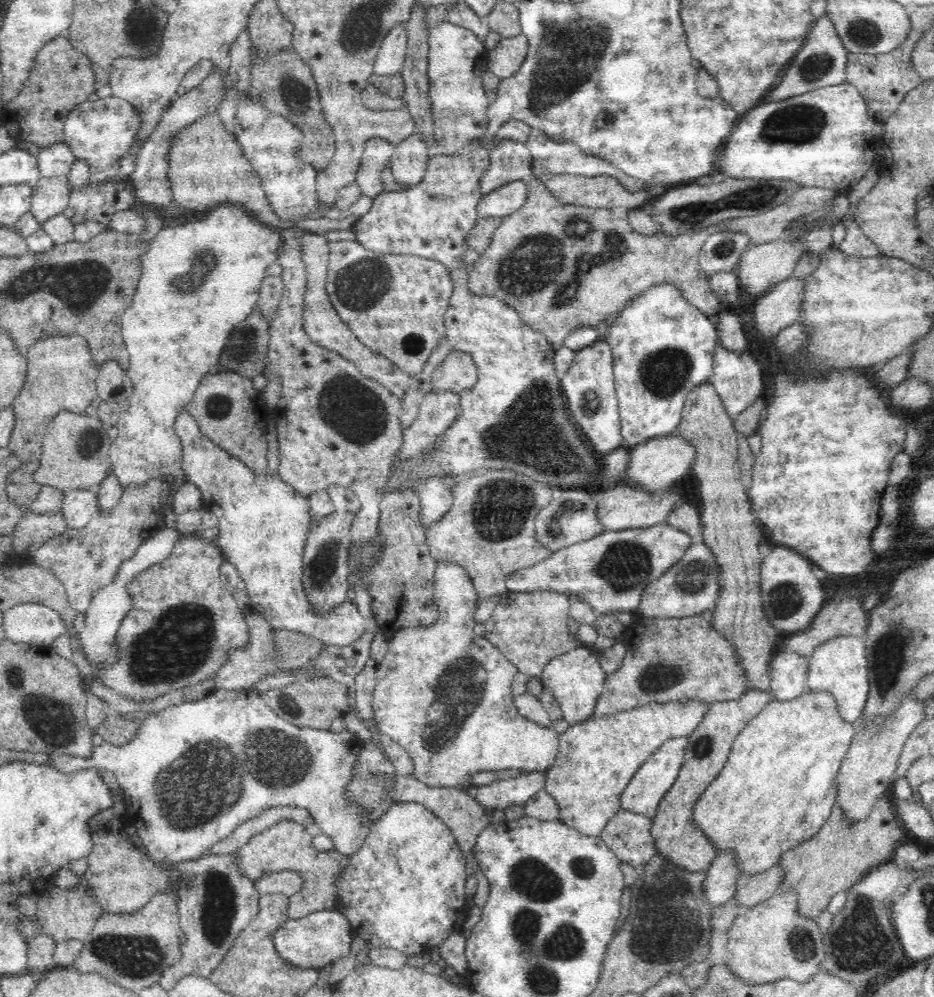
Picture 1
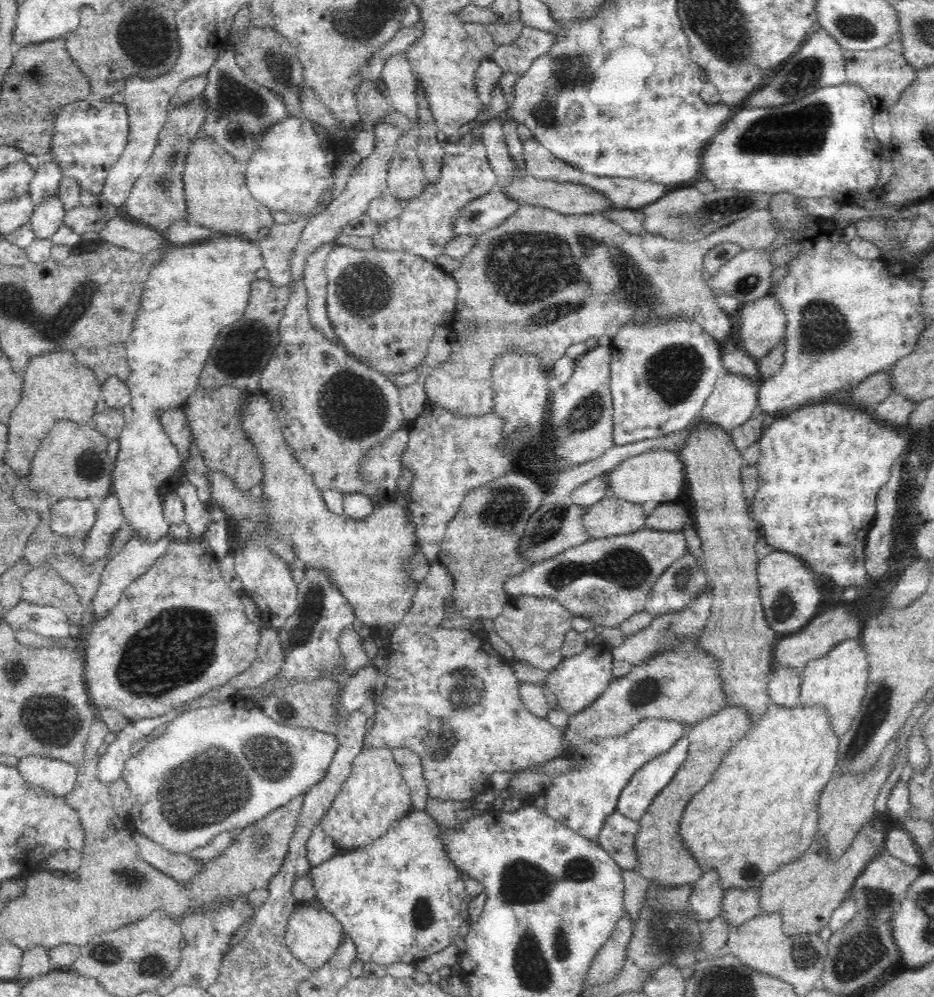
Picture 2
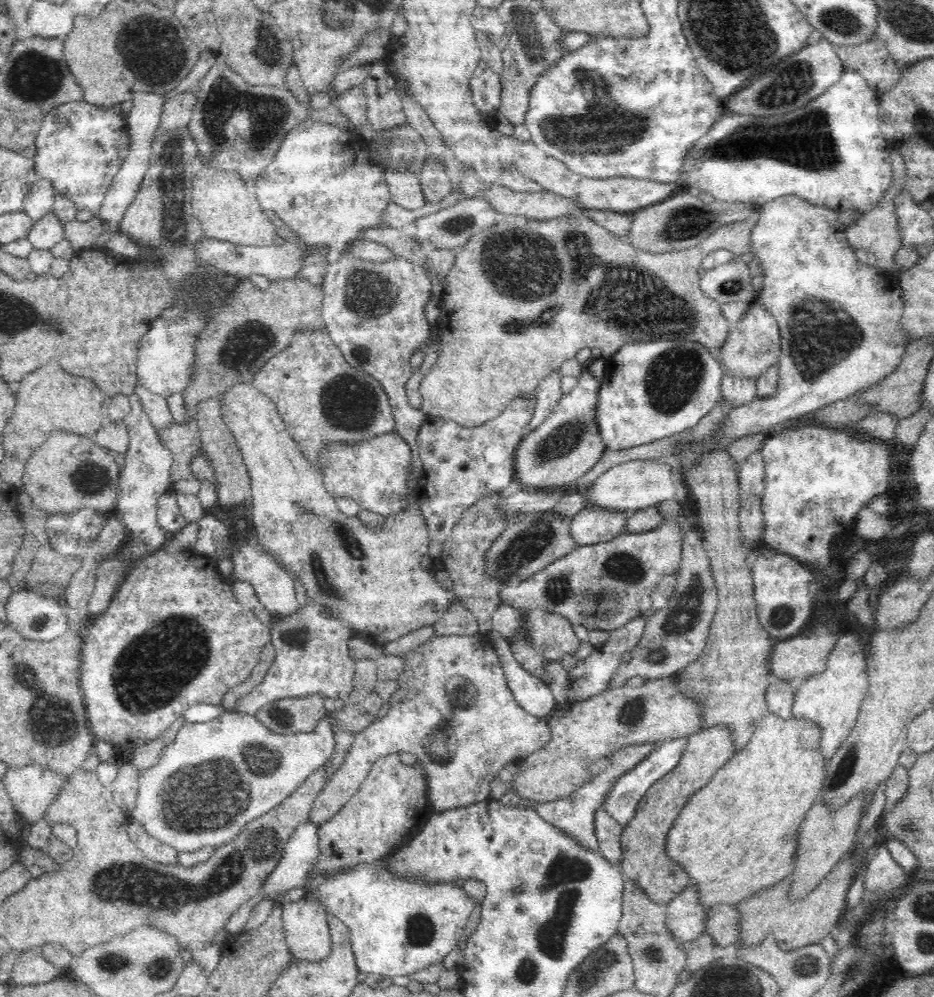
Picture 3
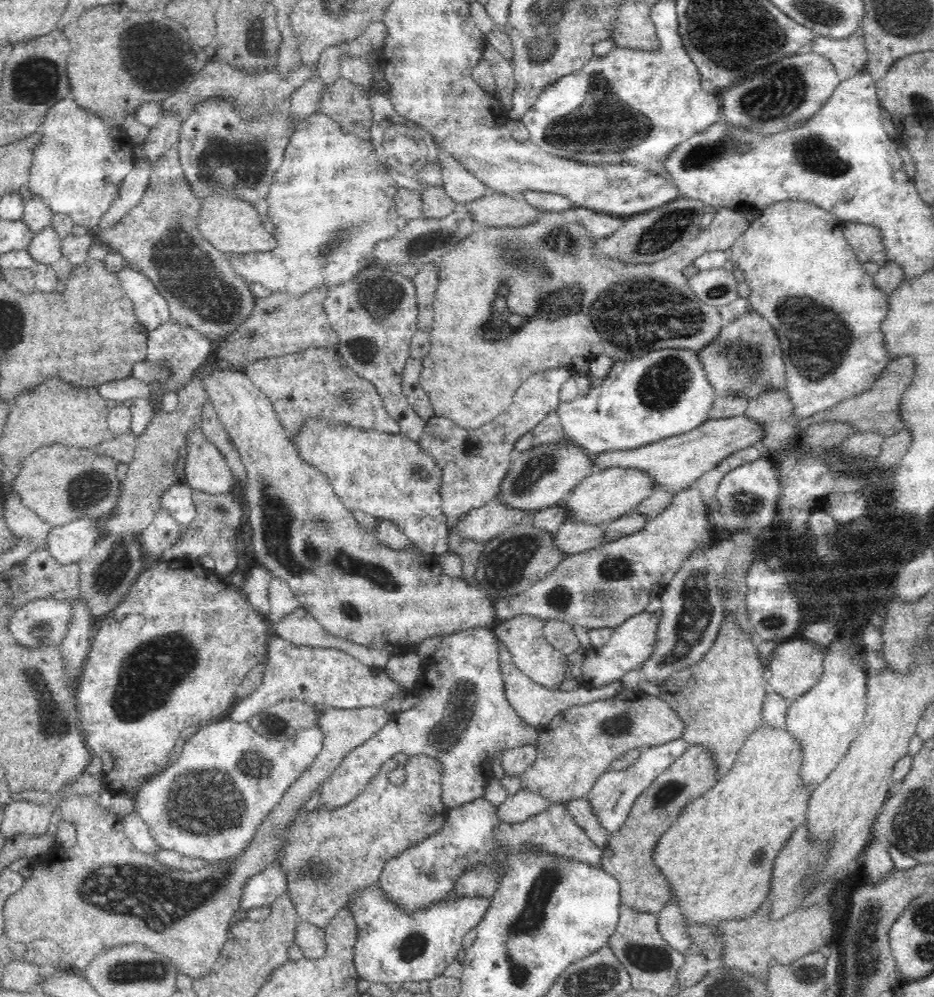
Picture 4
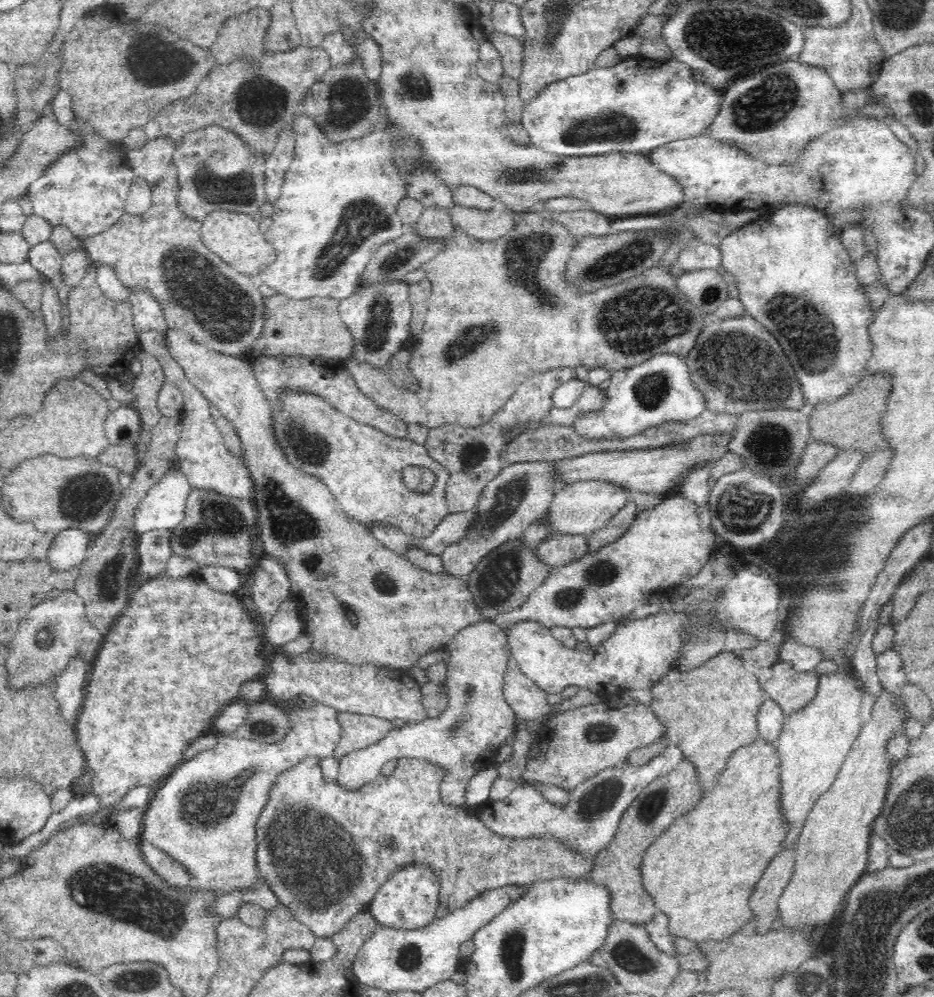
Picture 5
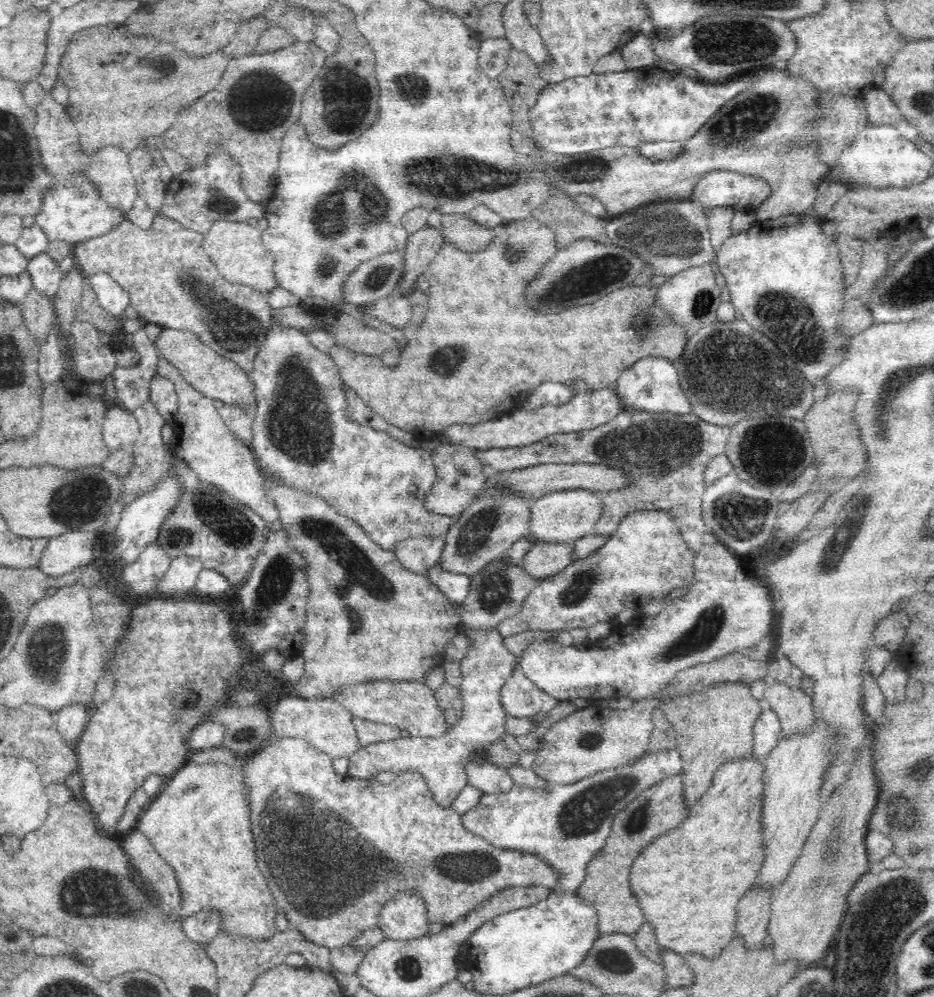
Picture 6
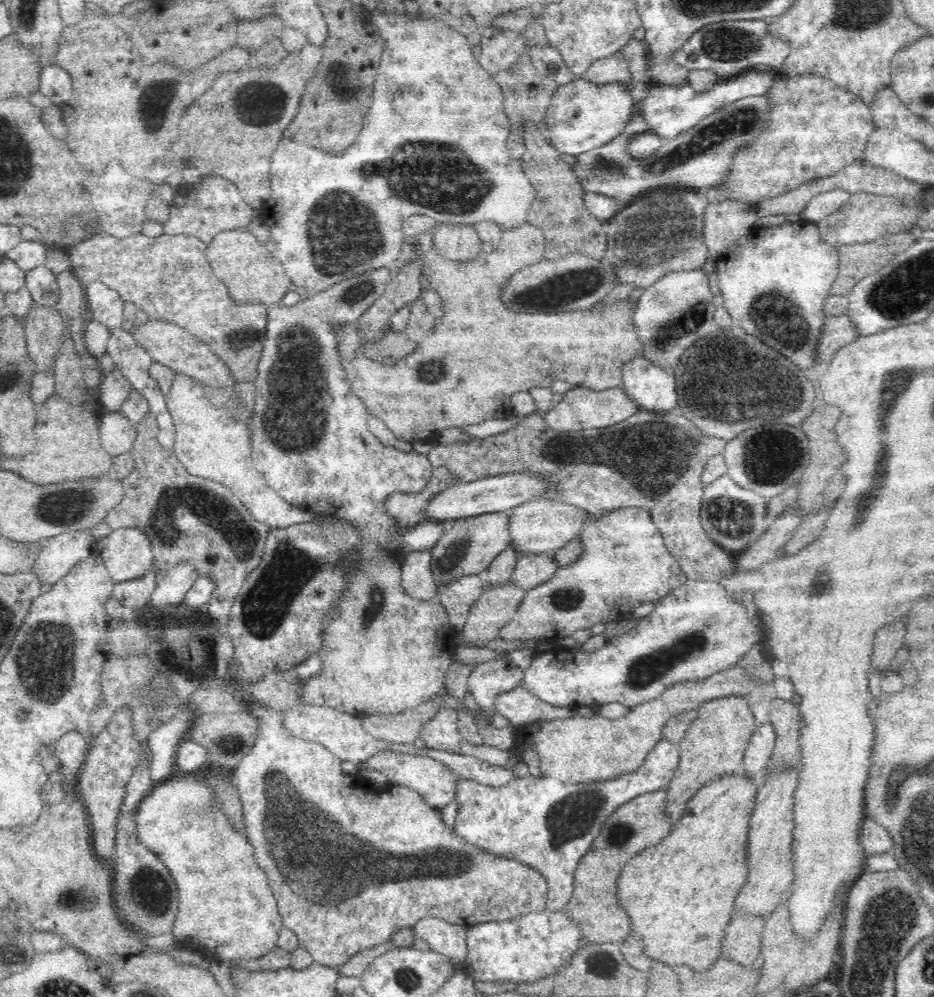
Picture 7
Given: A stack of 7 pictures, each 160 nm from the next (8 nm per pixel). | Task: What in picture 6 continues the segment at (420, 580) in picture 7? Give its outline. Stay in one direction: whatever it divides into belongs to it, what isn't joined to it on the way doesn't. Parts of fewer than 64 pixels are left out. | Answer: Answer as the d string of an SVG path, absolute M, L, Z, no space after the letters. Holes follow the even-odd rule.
M445 536L406 538L394 548L400 564L416 574L428 577L429 570L439 564Z

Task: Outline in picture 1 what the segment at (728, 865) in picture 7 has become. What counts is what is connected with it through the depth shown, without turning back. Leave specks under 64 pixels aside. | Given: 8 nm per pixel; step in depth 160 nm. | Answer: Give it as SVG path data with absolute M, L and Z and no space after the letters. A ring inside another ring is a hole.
M825 690L806 692L804 696L800 694L800 698L792 700L772 699L740 731L724 769L694 805L692 819L696 827L709 838L718 852L736 852L741 875L760 874L776 866L784 853L814 837L830 818L838 796L834 782L840 772L840 762L854 738L852 728L852 724L840 718L835 698Z

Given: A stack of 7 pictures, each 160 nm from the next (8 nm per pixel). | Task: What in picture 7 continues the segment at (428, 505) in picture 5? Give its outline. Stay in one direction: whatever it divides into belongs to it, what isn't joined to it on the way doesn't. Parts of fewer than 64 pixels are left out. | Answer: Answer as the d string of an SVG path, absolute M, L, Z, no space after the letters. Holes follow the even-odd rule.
M390 266L368 270L360 276L340 282L316 295L309 295L295 306L279 304L268 314L267 331L262 357L255 380L255 412L252 418L251 445L253 465L262 478L286 502L300 510L328 514L346 519L358 529L358 535L368 541L388 545L390 550L404 557L420 550L431 550L442 536L443 522L418 523L408 530L397 525L397 520L385 510L385 500L394 493L422 492L433 475L433 466L426 454L405 452L384 446L368 429L371 415L364 401L351 391L344 365L340 360L336 326L356 324L384 292L393 276Z

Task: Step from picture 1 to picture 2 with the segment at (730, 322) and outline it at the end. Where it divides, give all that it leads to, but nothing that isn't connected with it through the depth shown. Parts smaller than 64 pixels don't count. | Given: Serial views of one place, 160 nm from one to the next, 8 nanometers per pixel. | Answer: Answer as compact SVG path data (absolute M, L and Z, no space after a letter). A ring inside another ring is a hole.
M733 331L732 336L721 346L724 353L723 370L725 372L733 372L750 380L755 380L755 382L761 382L761 376L758 374L758 364L743 352L743 348L738 344L736 331Z

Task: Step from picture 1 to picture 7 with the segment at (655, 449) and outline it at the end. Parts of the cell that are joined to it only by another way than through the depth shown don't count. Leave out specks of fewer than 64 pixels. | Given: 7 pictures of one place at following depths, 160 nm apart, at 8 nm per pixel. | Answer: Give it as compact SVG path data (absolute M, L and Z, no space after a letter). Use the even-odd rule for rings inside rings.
M545 496L515 506L510 510L509 531L511 544L520 556L532 554L552 553L572 540L577 540L584 521L589 518L587 510L560 502L550 500Z

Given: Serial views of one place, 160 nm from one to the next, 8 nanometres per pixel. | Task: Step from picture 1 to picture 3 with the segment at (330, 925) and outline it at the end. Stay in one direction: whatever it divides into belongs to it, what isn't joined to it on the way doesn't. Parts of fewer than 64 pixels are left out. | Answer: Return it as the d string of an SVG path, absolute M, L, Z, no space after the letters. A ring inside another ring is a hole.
M306 898L284 904L283 925L290 952L296 960L321 961L332 950L332 939L328 924L328 912L320 903L312 903Z

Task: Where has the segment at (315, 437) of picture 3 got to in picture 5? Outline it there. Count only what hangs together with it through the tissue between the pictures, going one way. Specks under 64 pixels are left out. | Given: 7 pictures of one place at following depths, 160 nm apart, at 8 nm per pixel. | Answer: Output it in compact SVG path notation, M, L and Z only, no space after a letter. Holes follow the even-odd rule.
M299 355L260 357L252 366L259 387L272 404L279 405L282 391L308 391L324 398L341 414L362 425L377 428L394 438L408 436L408 424L392 415L390 411L380 408L371 398L364 396L357 387L353 376L347 371L340 359L321 357L300 357Z

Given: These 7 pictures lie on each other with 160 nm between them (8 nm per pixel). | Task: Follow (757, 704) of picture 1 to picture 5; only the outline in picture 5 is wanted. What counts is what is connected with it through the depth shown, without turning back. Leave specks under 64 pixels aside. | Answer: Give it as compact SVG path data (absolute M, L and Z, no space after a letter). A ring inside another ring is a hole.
M684 760L675 770L672 770L672 772L665 776L656 778L649 786L646 786L638 798L624 811L616 836L601 851L601 855L595 857L592 870L587 876L592 882L601 884L610 891L610 895L612 895L610 912L614 920L623 920L632 924L645 924L656 914L658 911L656 905L654 905L652 897L648 895L641 881L640 868L642 857L652 842L664 834L676 818L680 818L682 814L686 814L688 810L692 810L692 804L696 804L700 798L702 798L702 785L698 781L696 767L689 761Z

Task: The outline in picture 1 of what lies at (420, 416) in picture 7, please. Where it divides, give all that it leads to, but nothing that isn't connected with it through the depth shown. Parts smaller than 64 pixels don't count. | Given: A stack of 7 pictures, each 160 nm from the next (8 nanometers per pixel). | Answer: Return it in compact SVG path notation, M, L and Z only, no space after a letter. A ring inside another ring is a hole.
M533 173L527 181L529 194L520 210L503 218L501 225L492 235L490 246L480 253L473 265L468 266L468 287L472 295L496 297L514 310L518 310L524 324L543 334L554 350L563 346L567 336L570 336L576 327L598 326L603 320L620 314L628 302L637 300L646 291L667 281L680 287L684 299L700 310L700 313L712 323L718 323L723 305L712 293L708 278L700 276L698 258L705 241L720 230L743 232L751 240L752 246L778 240L783 237L785 228L798 216L829 207L836 195L836 192L827 186L802 187L780 206L756 216L731 218L696 232L692 230L690 233L679 234L678 237L670 237L662 232L646 236L636 232L627 218L612 215L611 209L562 204L536 176L539 174ZM453 352L436 367L432 374L431 385L434 391L450 390L459 394L476 384L478 373L470 354Z

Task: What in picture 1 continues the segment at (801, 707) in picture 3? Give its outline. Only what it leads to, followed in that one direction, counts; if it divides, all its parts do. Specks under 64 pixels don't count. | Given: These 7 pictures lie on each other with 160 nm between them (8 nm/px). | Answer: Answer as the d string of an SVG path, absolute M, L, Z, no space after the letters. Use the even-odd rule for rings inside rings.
M838 636L824 642L809 656L807 688L812 692L825 690L834 696L840 716L846 722L856 722L868 700L868 662L863 637Z

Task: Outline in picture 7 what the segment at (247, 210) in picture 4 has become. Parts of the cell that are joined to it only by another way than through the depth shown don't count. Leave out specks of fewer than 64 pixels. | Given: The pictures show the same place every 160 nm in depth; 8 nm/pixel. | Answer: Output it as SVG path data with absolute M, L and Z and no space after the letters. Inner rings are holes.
M228 230L220 232L214 242L206 250L208 262L214 270L214 274L228 286L228 292L238 304L244 302L260 302L266 304L266 307L281 304L286 292L290 290L290 280L276 258L272 258L266 250L264 244L260 244L250 232L240 232L240 230Z

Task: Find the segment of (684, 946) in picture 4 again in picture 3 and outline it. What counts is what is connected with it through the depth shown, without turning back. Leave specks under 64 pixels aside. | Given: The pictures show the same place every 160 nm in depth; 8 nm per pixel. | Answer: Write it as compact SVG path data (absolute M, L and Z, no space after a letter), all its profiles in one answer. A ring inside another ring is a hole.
M689 884L667 906L666 928L680 942L689 943L705 934L708 907L700 904L698 887Z

